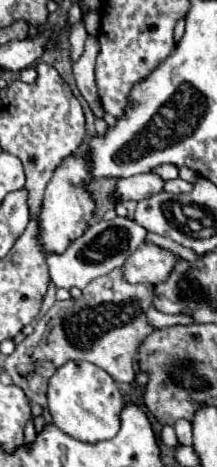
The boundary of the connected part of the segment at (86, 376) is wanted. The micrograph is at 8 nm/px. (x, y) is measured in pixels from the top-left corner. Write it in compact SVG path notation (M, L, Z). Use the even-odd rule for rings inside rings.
M72 360L60 366L48 384L48 410L52 422L74 440L96 444L116 436L120 430L120 412L124 408L124 396L108 372L96 364L84 360Z

